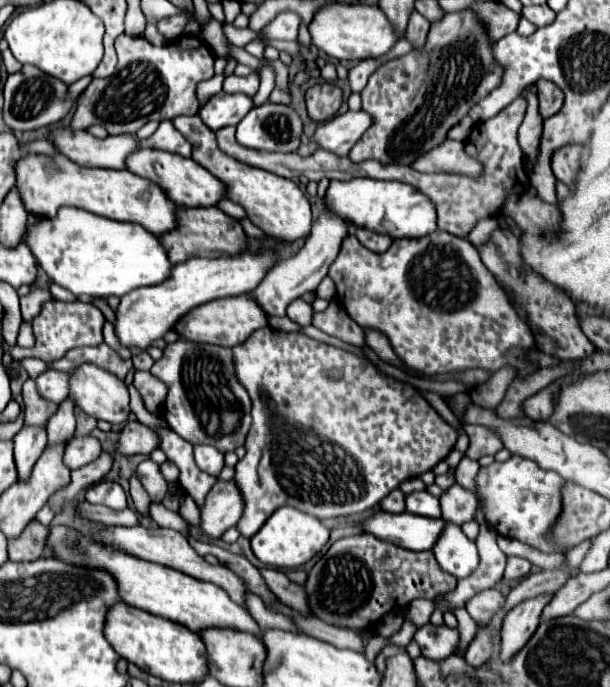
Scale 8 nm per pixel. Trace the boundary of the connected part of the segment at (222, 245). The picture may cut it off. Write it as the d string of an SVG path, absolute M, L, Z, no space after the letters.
M218 207L180 209L180 221L182 221L182 227L178 227L178 231L168 231L166 235L160 237L166 251L170 251L170 257L174 259L174 263L184 263L194 257L206 257L206 259L236 257L248 249L248 237L242 229L242 223L226 215Z

